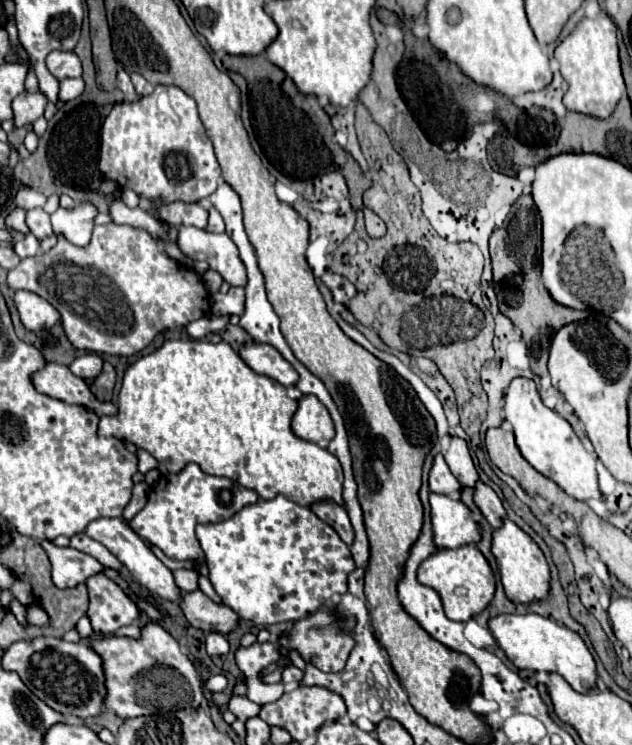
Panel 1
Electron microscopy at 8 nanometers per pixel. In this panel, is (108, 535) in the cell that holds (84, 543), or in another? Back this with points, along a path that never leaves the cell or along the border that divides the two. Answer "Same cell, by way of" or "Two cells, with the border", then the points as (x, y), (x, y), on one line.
Two cells, with the border (85, 532), (88, 536), (90, 536), (90, 538), (96, 540), (96, 542), (100, 542), (100, 544), (103, 544), (125, 566), (125, 570)

